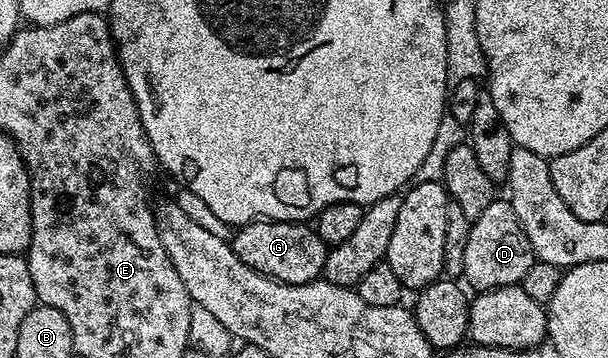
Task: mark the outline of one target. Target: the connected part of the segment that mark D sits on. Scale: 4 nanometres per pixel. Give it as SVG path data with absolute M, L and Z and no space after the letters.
M497 199L493 203L489 203L489 208L476 221L471 222L469 240L465 243L463 277L468 286L470 286L469 284L472 285L472 290L482 291L484 289L500 289L506 285L518 285L522 282L525 271L529 271L529 267L533 267L535 261L536 258L530 246L529 238L522 230L521 223L518 222L517 214L509 200Z

